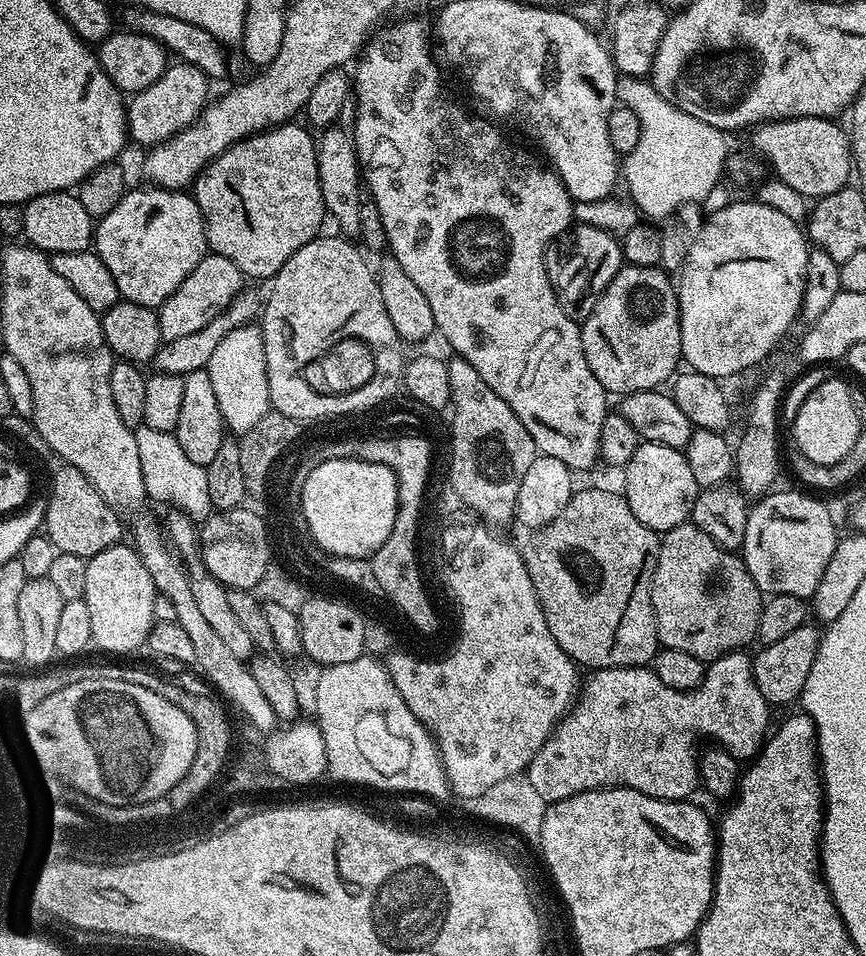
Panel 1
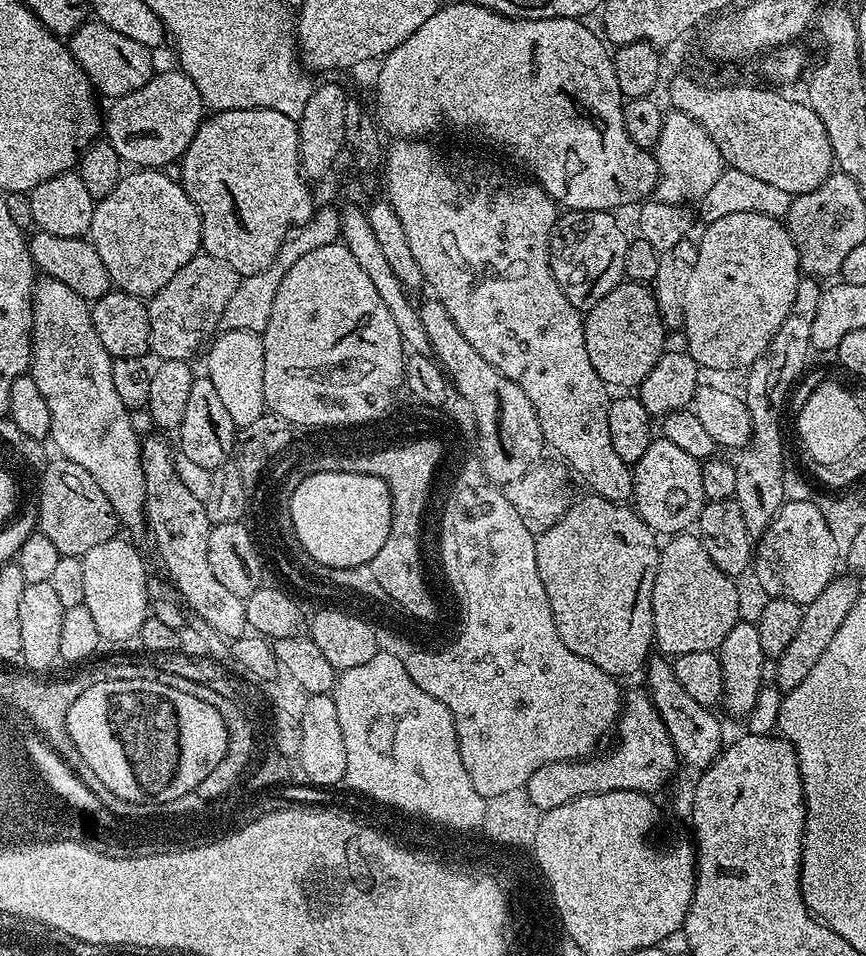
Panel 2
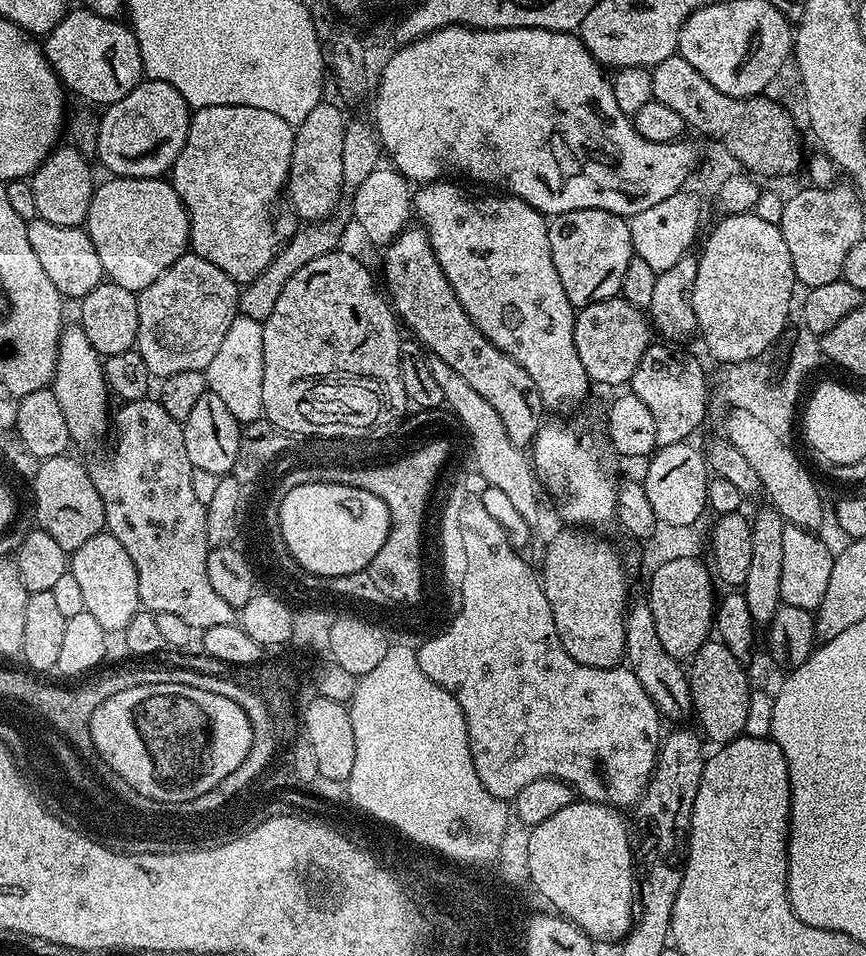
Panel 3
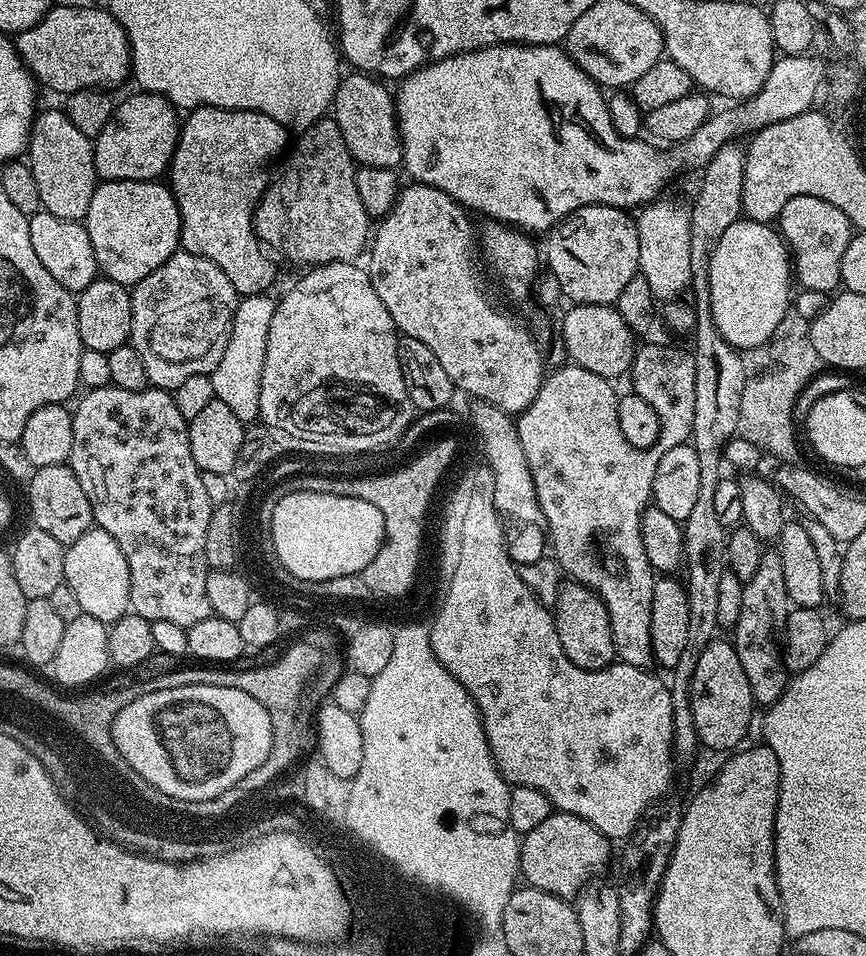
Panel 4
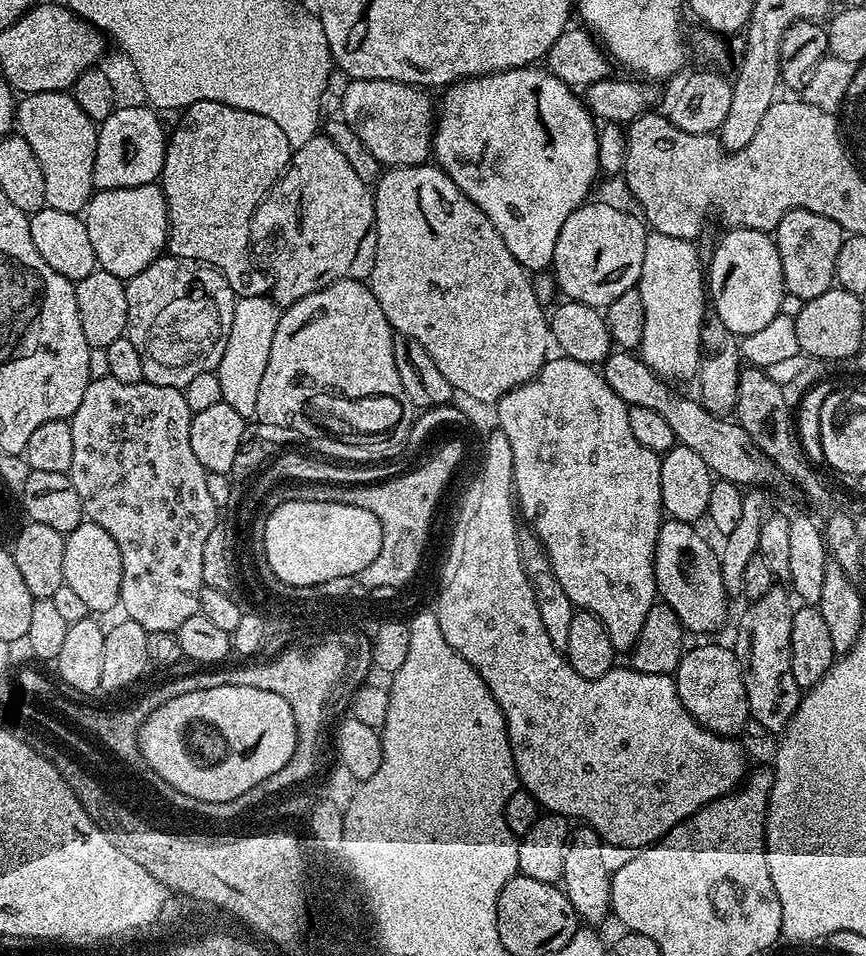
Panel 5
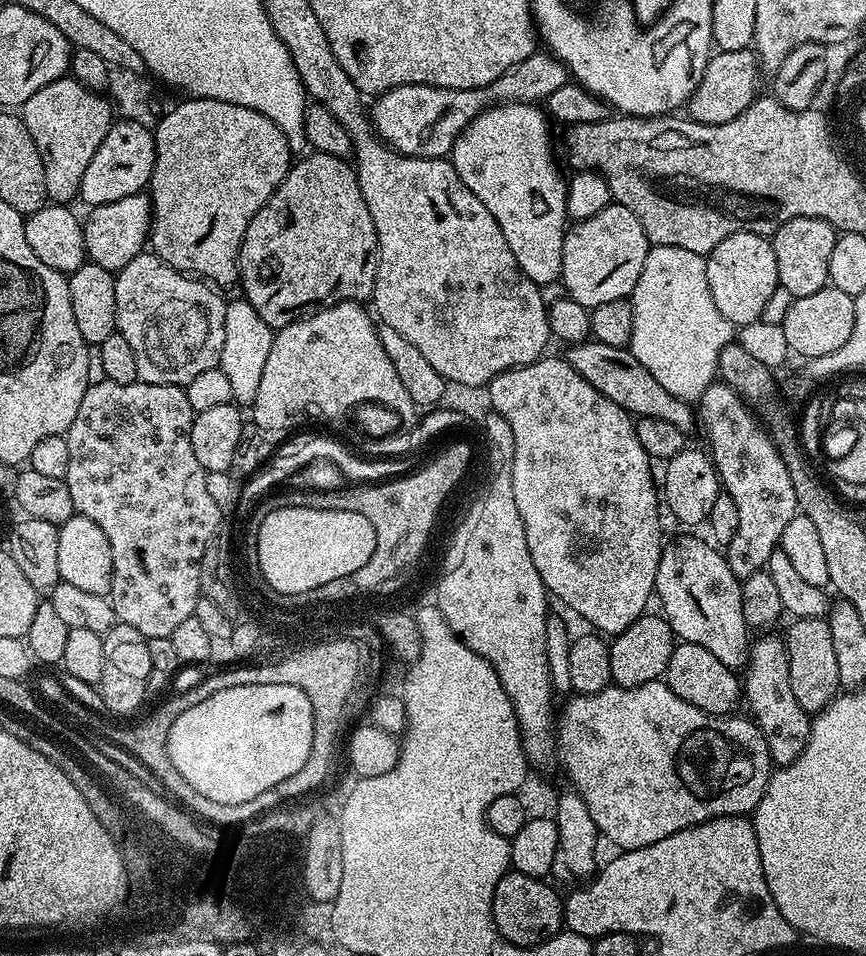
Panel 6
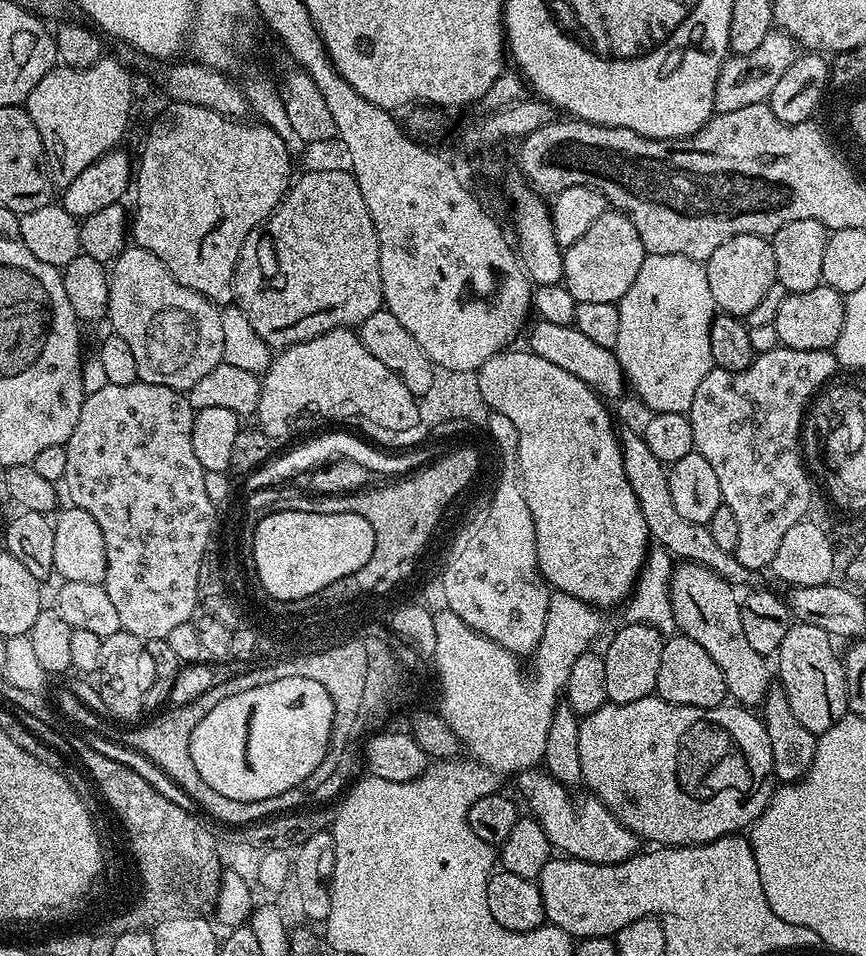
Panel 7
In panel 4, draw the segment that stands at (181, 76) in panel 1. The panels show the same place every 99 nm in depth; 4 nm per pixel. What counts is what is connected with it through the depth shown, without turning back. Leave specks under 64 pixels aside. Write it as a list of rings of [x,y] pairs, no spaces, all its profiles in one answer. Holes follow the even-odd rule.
[[[136,90],[133,96],[117,103],[110,122],[94,138],[96,174],[105,180],[156,180],[169,171],[180,137],[182,120],[178,110],[157,92]]]

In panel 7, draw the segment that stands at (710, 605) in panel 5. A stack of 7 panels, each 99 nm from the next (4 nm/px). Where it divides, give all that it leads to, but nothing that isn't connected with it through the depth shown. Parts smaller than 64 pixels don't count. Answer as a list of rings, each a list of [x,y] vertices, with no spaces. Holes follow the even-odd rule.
[[[680,562],[673,567],[670,578],[670,602],[674,622],[683,635],[689,636],[722,670],[728,696],[740,706],[760,706],[764,696],[774,684],[774,672],[768,669],[769,661],[750,646],[742,634],[741,597],[726,578],[706,565]],[[756,704],[756,705],[752,705]]]

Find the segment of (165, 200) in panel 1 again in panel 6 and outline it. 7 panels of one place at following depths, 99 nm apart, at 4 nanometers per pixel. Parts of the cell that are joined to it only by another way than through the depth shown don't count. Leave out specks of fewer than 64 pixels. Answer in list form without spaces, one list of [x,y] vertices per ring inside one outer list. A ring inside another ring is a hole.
[[[137,194],[130,198],[118,198],[118,202],[106,202],[91,209],[83,217],[84,250],[91,263],[118,273],[130,258],[145,251],[150,240],[152,226],[152,202],[147,195]]]

